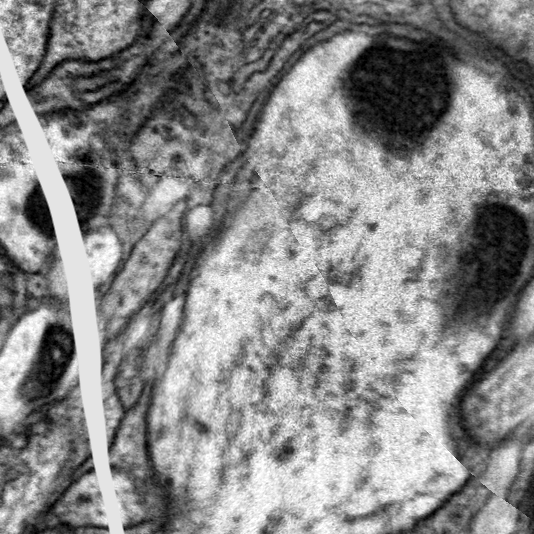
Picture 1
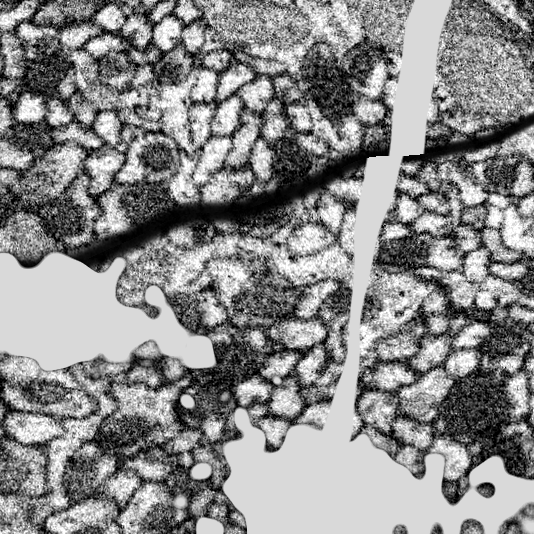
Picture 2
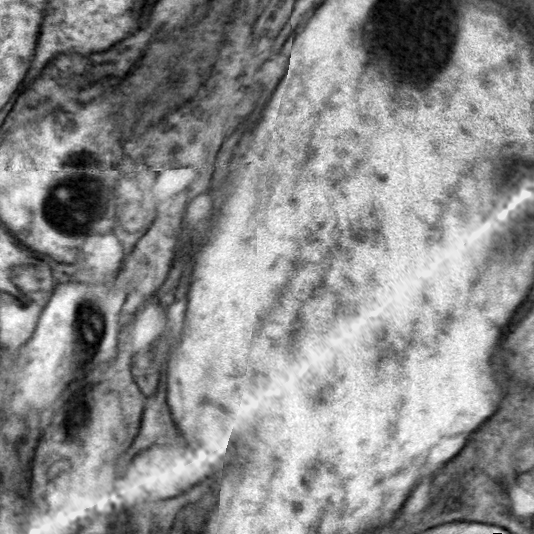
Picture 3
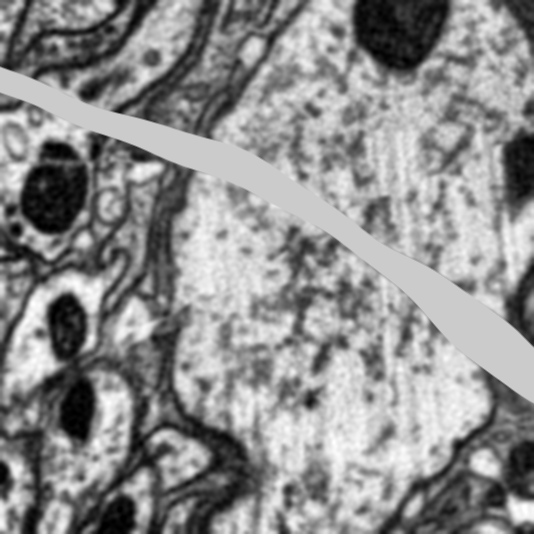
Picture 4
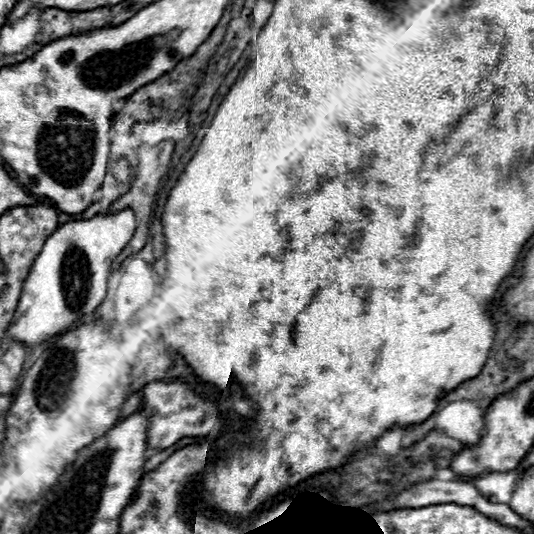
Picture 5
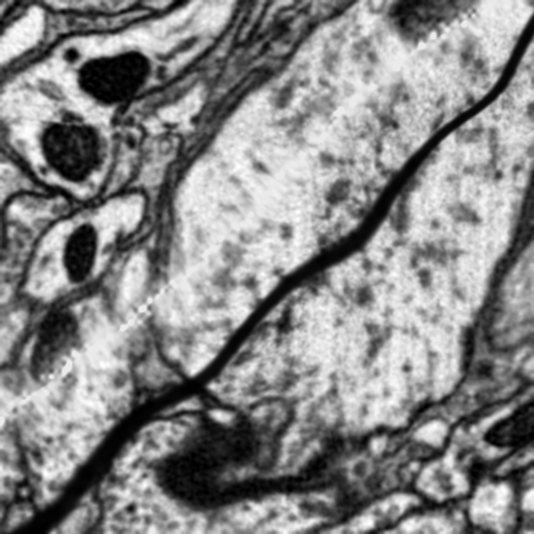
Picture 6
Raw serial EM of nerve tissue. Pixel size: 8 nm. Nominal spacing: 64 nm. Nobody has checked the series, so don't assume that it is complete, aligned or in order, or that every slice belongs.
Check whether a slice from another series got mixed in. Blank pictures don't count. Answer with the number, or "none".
2

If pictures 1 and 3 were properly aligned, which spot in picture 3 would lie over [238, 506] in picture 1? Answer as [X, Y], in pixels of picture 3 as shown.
[278, 446]

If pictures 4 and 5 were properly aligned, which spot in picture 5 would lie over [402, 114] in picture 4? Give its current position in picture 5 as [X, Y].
[419, 81]

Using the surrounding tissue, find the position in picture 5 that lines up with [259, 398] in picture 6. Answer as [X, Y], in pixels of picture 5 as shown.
[282, 389]

